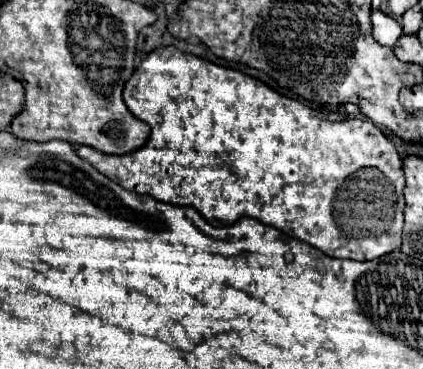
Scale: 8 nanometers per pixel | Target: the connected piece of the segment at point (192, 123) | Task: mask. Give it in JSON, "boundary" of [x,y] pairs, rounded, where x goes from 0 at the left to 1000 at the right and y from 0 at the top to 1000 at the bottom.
{"boundary":[[[376,125],[362,141],[352,141],[329,184],[314,195],[314,206],[296,222],[291,238],[291,271],[300,293],[338,331],[357,341],[357,369],[329,407],[296,417],[296,423],[258,423],[243,412],[229,412],[215,396],[177,396],[177,412],[215,439],[239,472],[253,482],[267,482],[281,504],[296,504],[300,515],[314,515],[324,526],[352,526],[362,537],[376,537],[381,547],[404,547],[418,558],[456,558],[494,607],[504,612],[546,612],[560,602],[560,591],[589,580],[593,591],[608,591],[612,602],[626,602],[636,612],[655,612],[669,634],[683,634],[688,645],[716,650],[745,672],[754,672],[764,688],[787,699],[825,699],[825,705],[887,705],[905,688],[920,688],[948,667],[948,618],[953,618],[953,504],[957,482],[948,472],[948,423],[939,417],[929,385],[868,320],[839,320],[839,331],[783,331],[759,314],[749,314],[730,287],[712,282],[707,271],[664,260],[641,233],[622,228],[617,217],[574,201],[551,184],[532,184],[518,173],[504,173],[475,152],[423,141],[414,125]]]}

